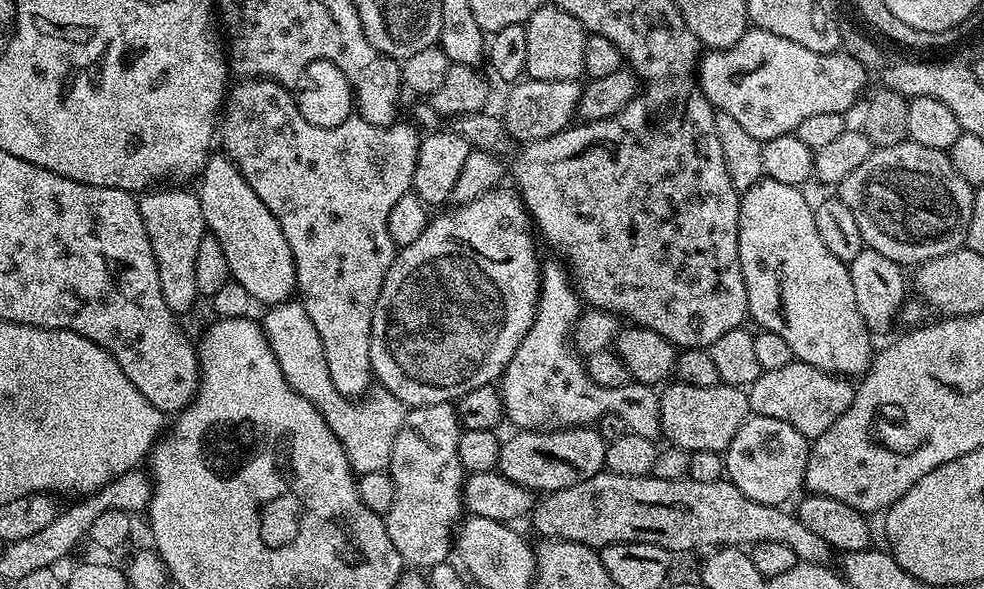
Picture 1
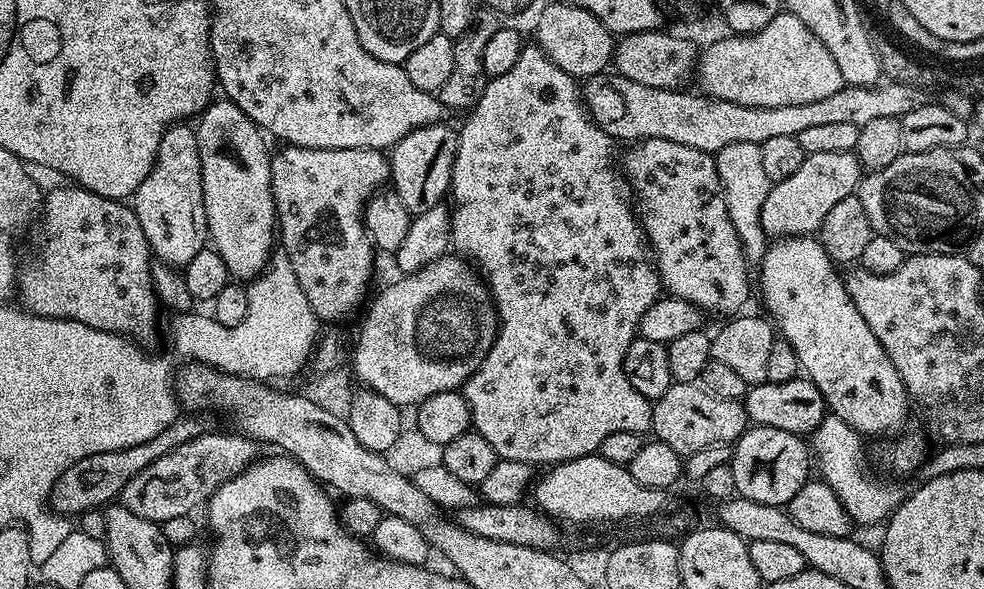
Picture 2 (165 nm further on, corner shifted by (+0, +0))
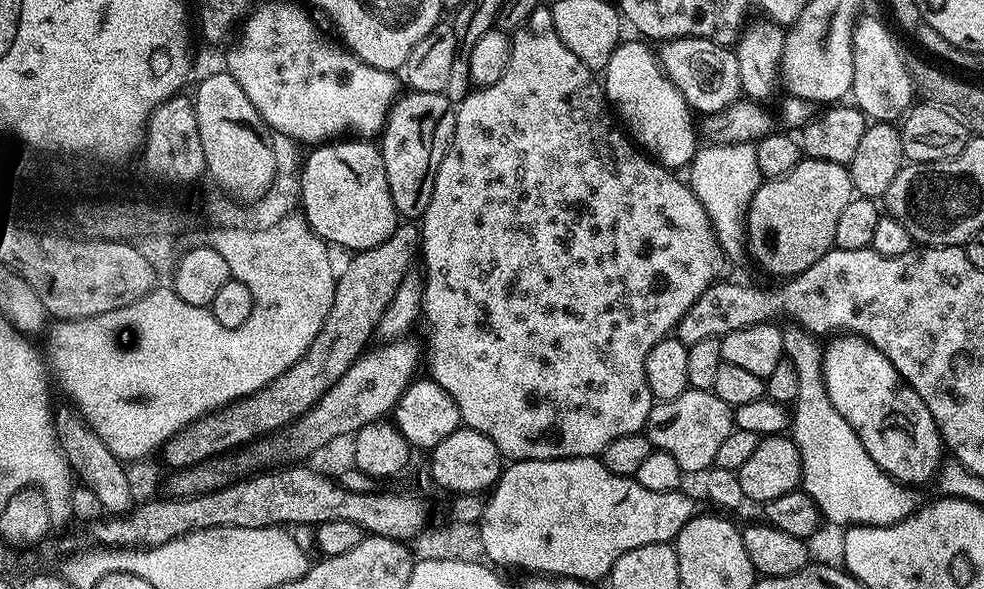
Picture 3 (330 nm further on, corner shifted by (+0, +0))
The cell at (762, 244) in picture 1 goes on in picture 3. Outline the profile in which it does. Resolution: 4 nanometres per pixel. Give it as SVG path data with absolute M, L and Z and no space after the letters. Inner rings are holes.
M846 334L827 341L824 353L824 381L834 410L850 422L854 434L866 446L866 454L891 480L917 486L935 477L942 467L940 431L926 410L926 402L909 384L901 380L898 370L868 340Z

